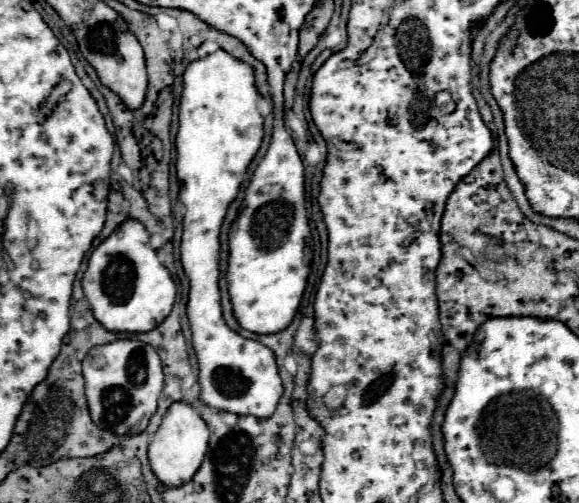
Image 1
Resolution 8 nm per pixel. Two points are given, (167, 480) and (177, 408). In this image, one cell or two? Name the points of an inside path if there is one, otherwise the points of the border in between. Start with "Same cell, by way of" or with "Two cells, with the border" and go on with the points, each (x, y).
Same cell, by way of (185, 446)

